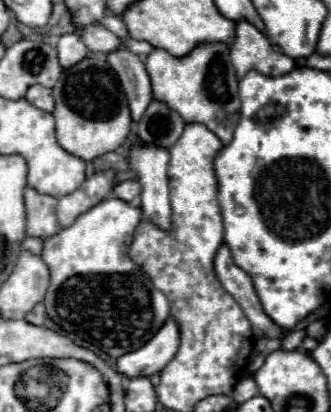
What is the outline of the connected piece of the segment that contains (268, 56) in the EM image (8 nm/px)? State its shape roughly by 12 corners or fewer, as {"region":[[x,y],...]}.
{"region":[[245,19],[235,23],[231,61],[239,79],[251,69],[283,75],[295,61]]}

